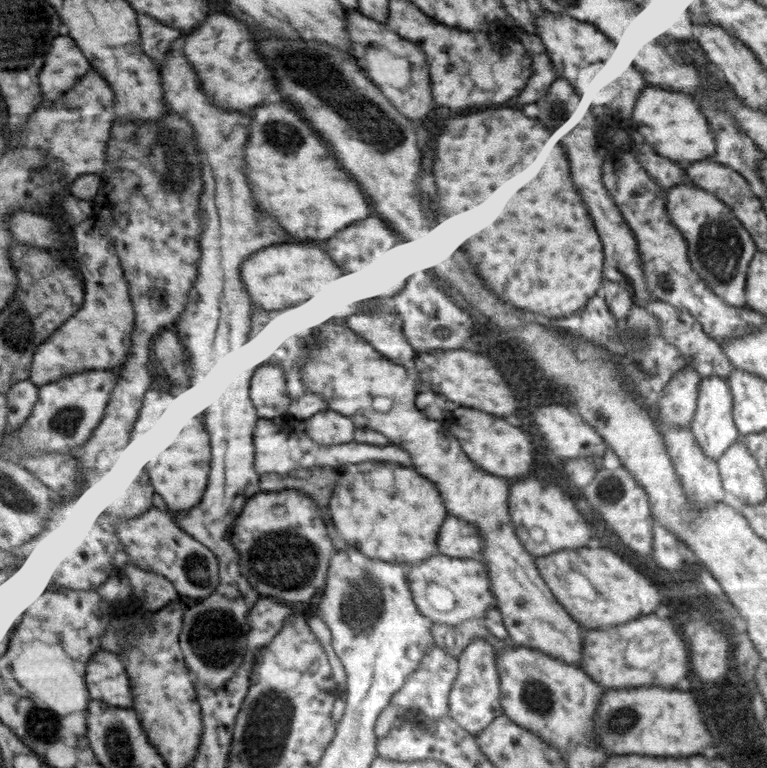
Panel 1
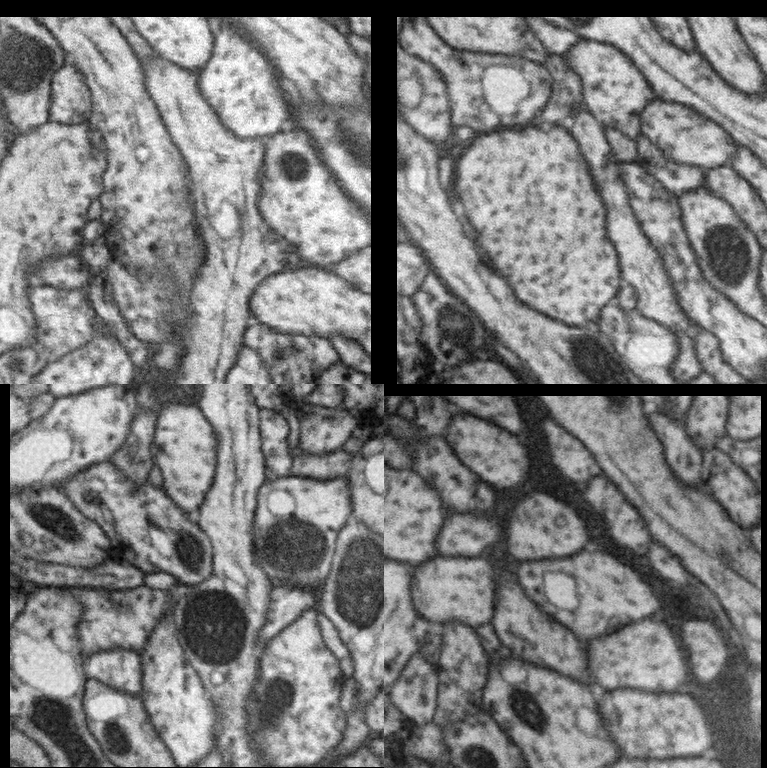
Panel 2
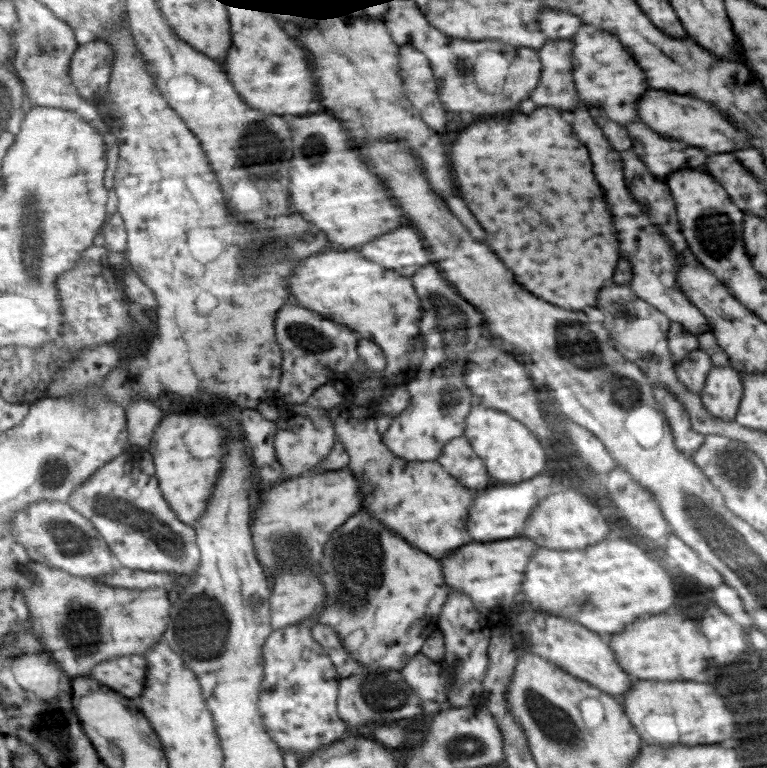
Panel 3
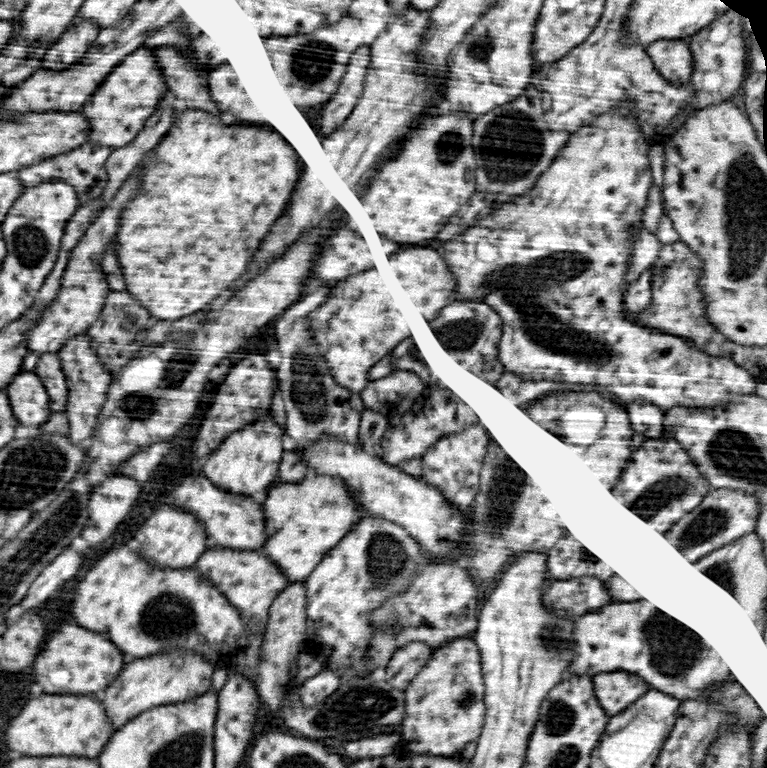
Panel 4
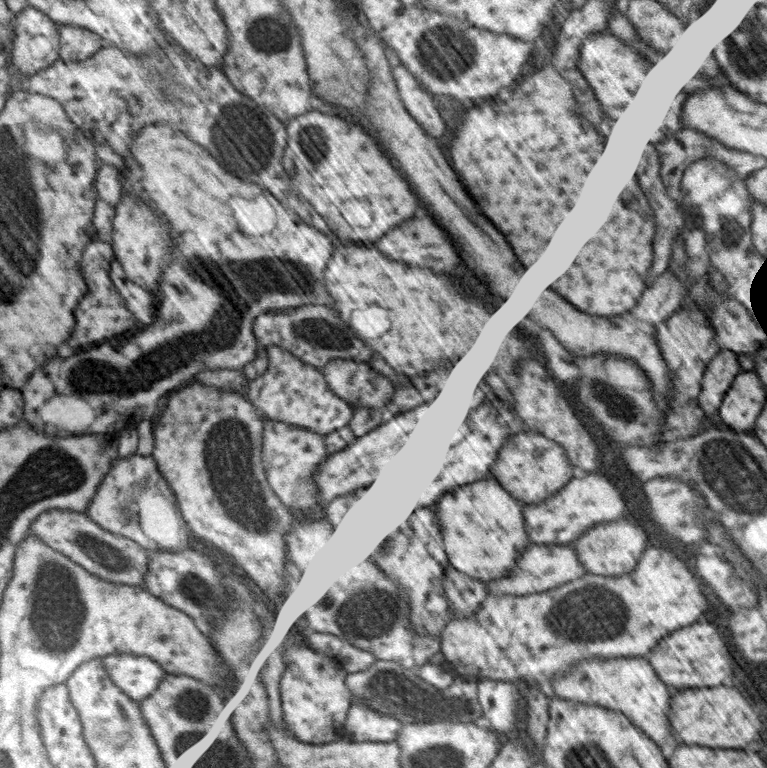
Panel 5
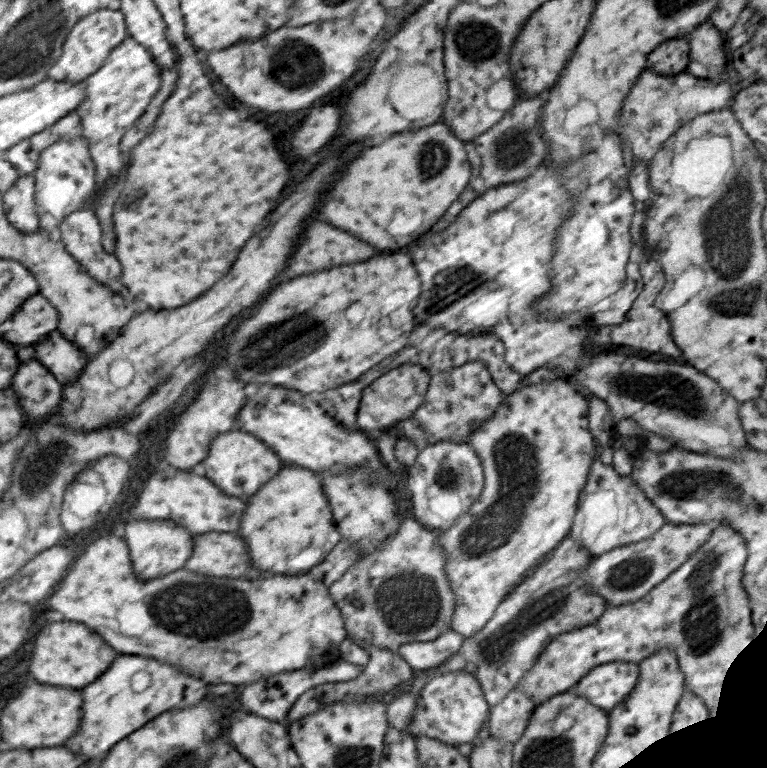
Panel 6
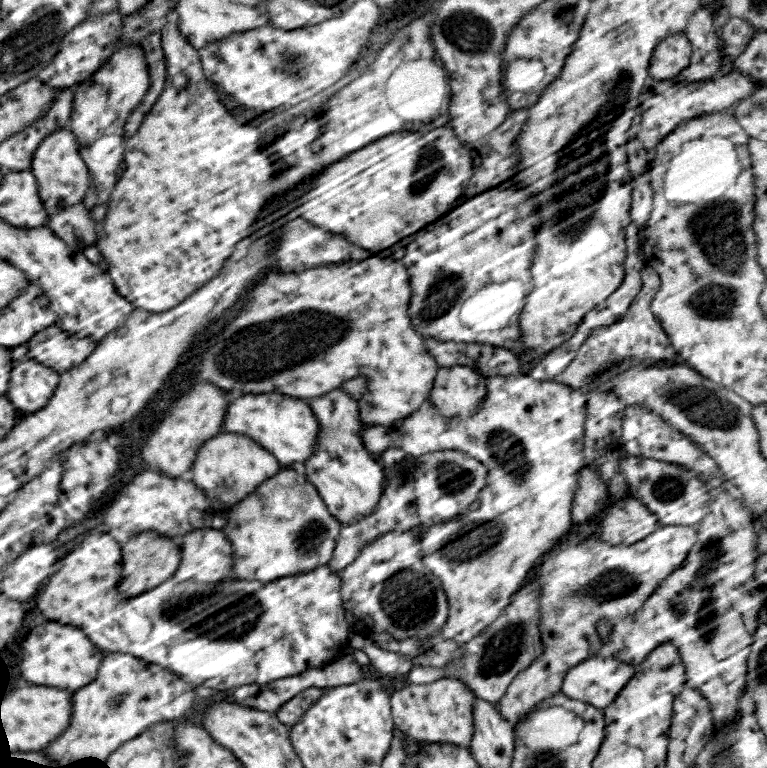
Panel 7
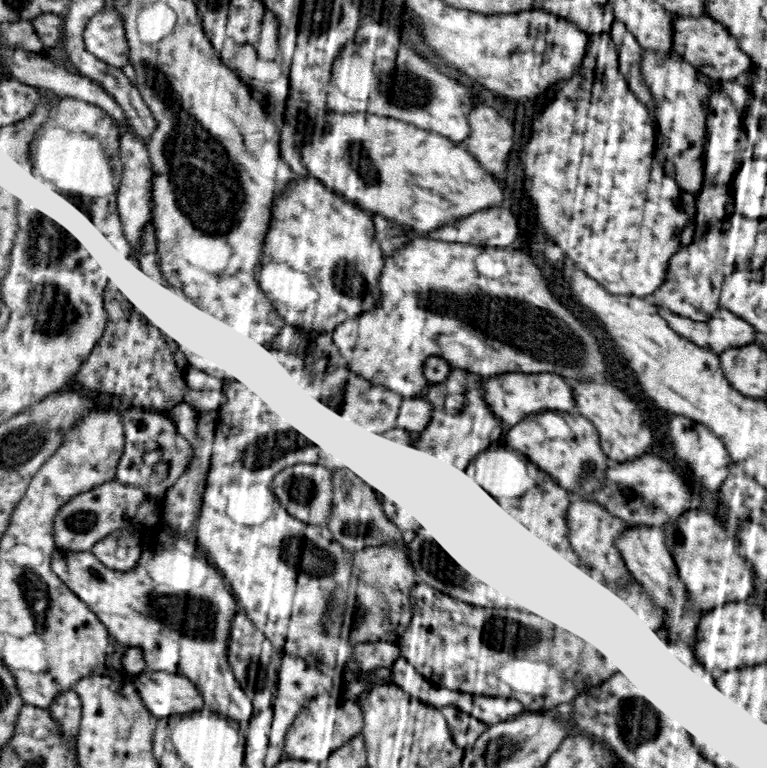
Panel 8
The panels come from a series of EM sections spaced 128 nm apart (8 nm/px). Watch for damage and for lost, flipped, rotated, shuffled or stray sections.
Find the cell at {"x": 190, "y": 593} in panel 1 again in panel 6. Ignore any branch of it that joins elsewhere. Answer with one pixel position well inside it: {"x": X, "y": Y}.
{"x": 610, "y": 511}

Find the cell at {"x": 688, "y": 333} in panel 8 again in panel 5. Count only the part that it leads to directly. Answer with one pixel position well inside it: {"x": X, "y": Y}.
{"x": 719, "y": 374}

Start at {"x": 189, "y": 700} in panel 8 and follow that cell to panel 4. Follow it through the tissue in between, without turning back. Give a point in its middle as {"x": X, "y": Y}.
{"x": 613, "y": 691}

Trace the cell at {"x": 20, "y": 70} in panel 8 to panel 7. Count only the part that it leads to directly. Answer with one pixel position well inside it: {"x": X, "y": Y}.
{"x": 663, "y": 104}

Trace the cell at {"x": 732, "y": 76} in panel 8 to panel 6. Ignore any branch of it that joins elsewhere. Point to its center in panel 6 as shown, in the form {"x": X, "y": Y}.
{"x": 86, "y": 46}

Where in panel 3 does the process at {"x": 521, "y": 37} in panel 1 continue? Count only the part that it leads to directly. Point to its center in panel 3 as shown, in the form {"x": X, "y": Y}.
{"x": 557, "y": 88}

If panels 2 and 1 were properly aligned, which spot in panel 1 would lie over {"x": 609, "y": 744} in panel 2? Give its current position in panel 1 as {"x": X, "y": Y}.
{"x": 625, "y": 743}

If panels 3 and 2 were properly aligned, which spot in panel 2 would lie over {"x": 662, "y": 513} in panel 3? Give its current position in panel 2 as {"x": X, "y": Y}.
{"x": 655, "y": 525}

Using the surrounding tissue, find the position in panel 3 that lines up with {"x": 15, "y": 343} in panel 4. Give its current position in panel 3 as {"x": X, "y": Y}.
{"x": 736, "y": 330}

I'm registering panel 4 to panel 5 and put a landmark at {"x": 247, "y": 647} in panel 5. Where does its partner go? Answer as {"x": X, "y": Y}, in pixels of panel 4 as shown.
{"x": 502, "y": 660}

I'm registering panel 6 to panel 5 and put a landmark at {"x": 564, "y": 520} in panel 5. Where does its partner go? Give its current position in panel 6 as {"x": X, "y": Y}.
{"x": 217, "y": 509}

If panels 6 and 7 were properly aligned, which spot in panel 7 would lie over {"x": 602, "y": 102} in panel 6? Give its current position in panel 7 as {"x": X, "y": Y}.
{"x": 602, "y": 102}

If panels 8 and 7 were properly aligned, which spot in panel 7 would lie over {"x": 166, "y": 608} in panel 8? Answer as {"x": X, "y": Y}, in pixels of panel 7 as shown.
{"x": 588, "y": 592}

